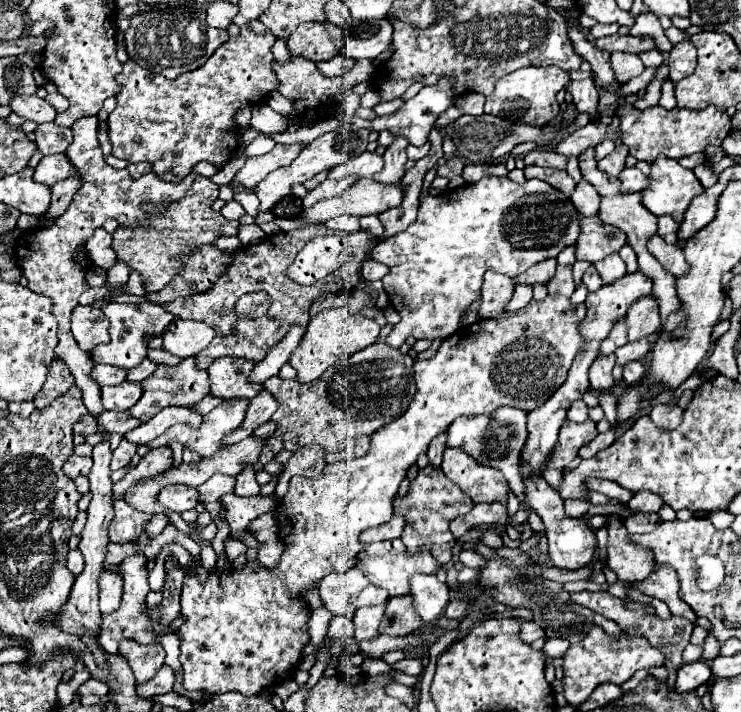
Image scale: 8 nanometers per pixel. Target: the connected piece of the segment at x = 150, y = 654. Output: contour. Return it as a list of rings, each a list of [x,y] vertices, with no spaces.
[[[123,640],[119,646],[119,654],[125,658],[129,668],[133,670],[135,684],[143,684],[145,680],[151,680],[165,660],[165,650],[157,642],[143,646],[133,640]]]

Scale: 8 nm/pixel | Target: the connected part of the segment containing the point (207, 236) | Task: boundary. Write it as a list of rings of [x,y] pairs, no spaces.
[[[197,176],[189,192],[185,192],[181,200],[167,204],[167,208],[161,214],[149,216],[147,222],[143,224],[119,226],[111,236],[113,238],[111,248],[117,254],[117,262],[125,262],[133,272],[137,272],[147,292],[161,290],[181,268],[181,264],[177,264],[179,254],[191,252],[201,244],[211,244],[221,234],[227,236],[237,234],[239,220],[227,220],[223,218],[221,212],[215,212],[211,208],[217,196],[219,196],[219,186],[213,184],[209,178]]]

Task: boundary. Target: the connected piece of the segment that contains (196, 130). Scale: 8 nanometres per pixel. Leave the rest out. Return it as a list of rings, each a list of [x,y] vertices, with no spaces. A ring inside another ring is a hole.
[[[253,20],[253,24],[241,28],[239,36],[231,36],[219,46],[205,66],[175,80],[147,72],[133,60],[125,62],[123,72],[117,76],[121,84],[121,92],[115,96],[117,108],[109,114],[113,156],[127,162],[149,162],[153,172],[165,182],[183,180],[201,160],[223,170],[239,144],[239,130],[235,130],[233,122],[235,112],[251,106],[249,98],[261,100],[279,86],[271,68],[273,42],[275,36],[269,28]]]

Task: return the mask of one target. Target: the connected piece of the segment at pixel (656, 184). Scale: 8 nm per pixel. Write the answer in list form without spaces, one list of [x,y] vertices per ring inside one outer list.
[[[659,156],[651,164],[649,186],[641,190],[641,204],[645,204],[651,214],[669,214],[681,224],[693,196],[701,192],[701,182],[695,178],[693,170],[683,168],[677,160]]]

